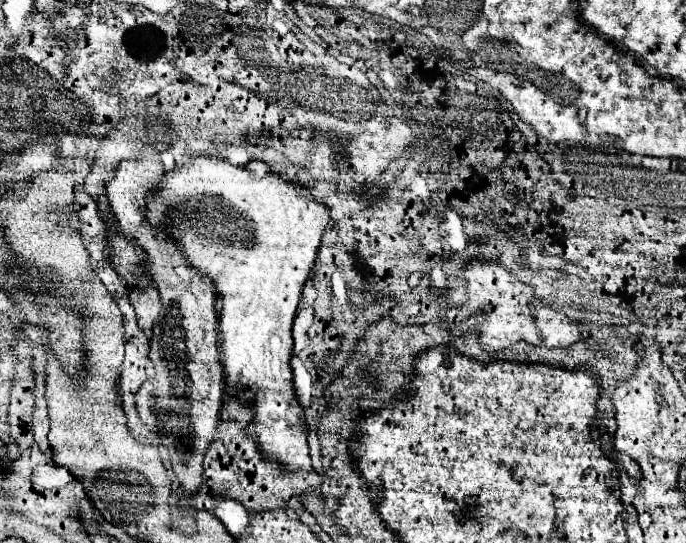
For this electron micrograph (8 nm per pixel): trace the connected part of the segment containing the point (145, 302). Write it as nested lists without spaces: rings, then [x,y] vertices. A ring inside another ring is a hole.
[[[147,284],[143,286],[143,290],[133,290],[129,294],[129,300],[137,312],[137,324],[143,332],[151,330],[153,324],[157,322],[159,318],[159,312],[161,312],[161,298],[155,290],[155,284]],[[151,286],[151,288],[149,288]]]

